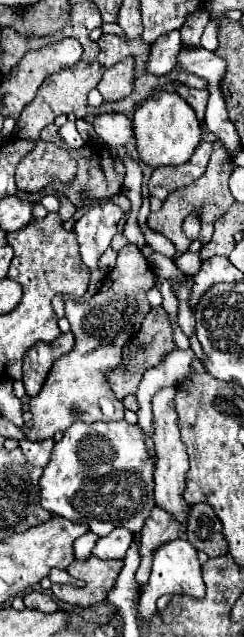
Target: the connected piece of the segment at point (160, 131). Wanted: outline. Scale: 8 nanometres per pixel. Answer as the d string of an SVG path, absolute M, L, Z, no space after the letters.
M156 92L148 100L144 100L134 112L132 126L138 158L150 168L186 164L186 160L190 160L196 146L200 144L200 124L196 120L196 114L190 104L174 92Z

